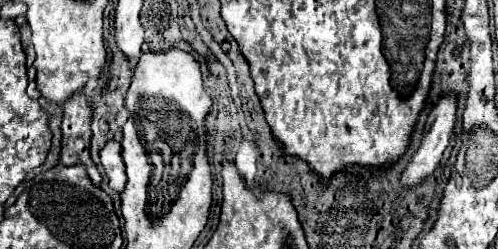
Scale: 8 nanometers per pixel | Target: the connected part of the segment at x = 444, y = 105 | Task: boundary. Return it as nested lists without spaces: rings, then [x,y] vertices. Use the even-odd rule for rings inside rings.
[[[449,91],[439,99],[439,103],[431,109],[427,117],[421,147],[417,149],[413,161],[407,165],[401,177],[405,185],[415,185],[437,169],[441,155],[453,135],[453,127],[457,121],[455,115],[457,115],[457,93]]]

